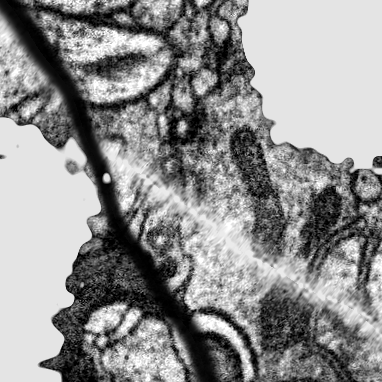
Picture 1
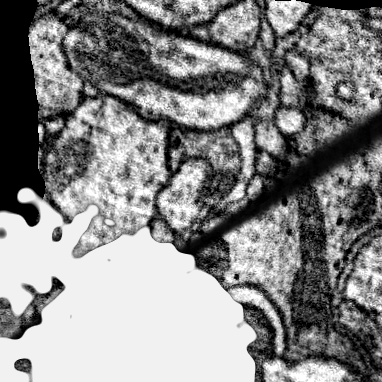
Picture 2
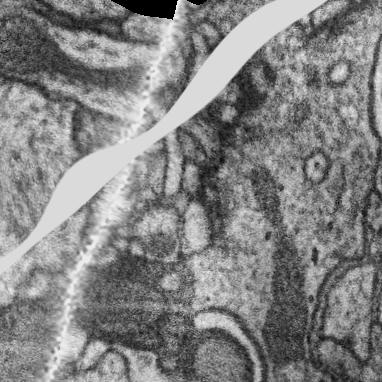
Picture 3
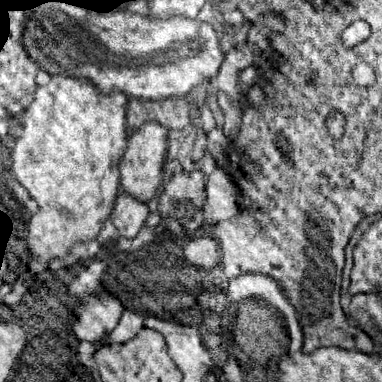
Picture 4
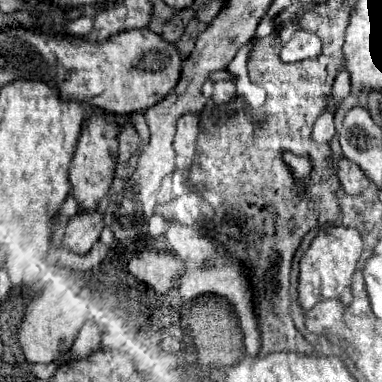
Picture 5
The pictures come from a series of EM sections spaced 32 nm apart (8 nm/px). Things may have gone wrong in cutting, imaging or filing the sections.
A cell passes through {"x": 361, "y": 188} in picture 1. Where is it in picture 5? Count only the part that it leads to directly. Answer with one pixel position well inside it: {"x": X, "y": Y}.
{"x": 353, "y": 179}

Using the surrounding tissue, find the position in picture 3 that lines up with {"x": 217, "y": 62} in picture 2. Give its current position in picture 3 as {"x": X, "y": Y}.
{"x": 133, "y": 58}

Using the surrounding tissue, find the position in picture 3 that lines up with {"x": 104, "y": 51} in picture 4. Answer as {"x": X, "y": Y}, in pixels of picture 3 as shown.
{"x": 64, "y": 61}

